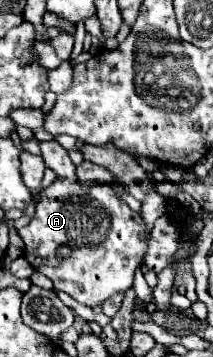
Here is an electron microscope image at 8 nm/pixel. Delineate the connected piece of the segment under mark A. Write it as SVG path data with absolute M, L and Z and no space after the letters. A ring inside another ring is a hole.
M41 142L41 156L47 168L57 174L57 180L43 190L33 220L19 230L25 242L23 256L33 270L45 274L57 290L67 292L89 308L101 306L111 294L125 292L133 284L135 268L147 250L147 242L141 242L145 226L139 212L131 210L109 184L81 188L67 150L57 142ZM61 244L71 248L69 258L57 256L57 246Z

